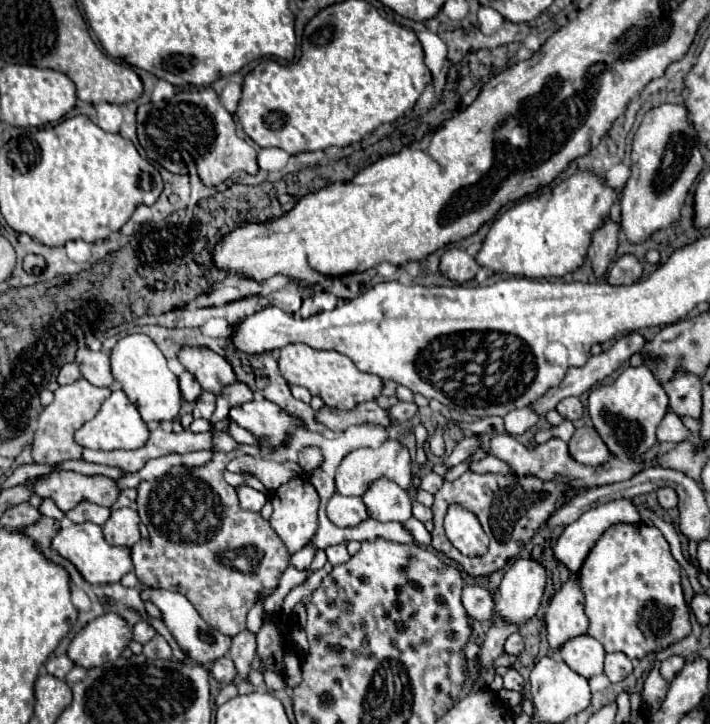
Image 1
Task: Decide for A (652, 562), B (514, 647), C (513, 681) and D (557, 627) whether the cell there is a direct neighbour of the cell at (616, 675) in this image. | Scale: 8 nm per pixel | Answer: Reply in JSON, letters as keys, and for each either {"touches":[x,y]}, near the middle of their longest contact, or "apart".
{"A":{"touches":[622,653]},"B":"apart","C":"apart","D":"apart"}

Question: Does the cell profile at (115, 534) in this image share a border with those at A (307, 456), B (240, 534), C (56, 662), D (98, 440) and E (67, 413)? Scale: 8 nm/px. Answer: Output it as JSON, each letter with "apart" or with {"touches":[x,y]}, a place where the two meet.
{"A":"apart","B":{"touches":[137,514]},"C":"apart","D":"apart","E":"apart"}

